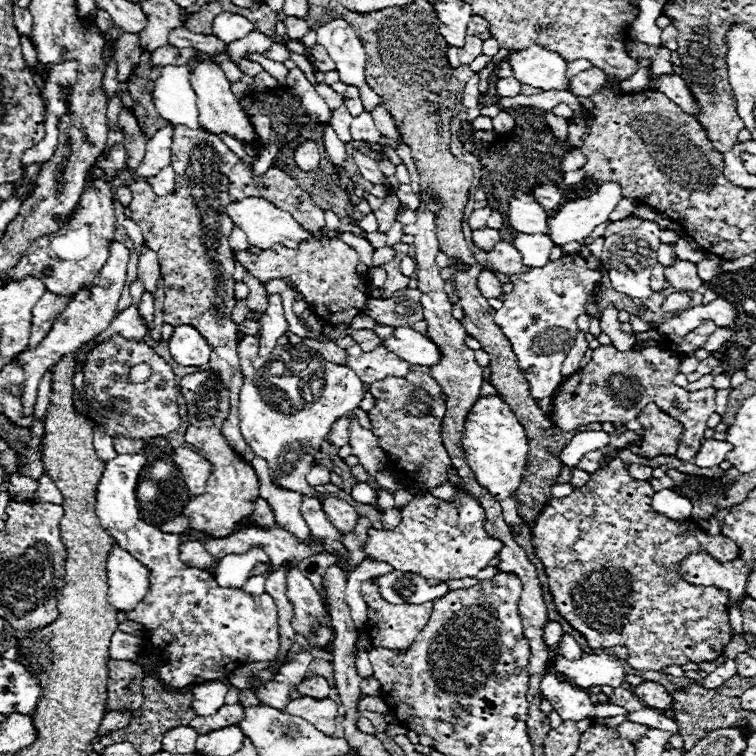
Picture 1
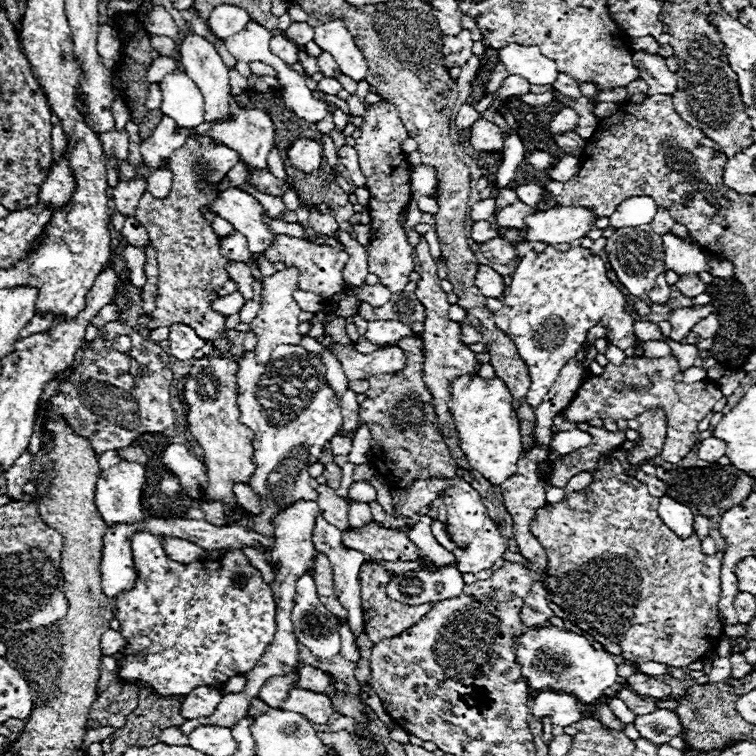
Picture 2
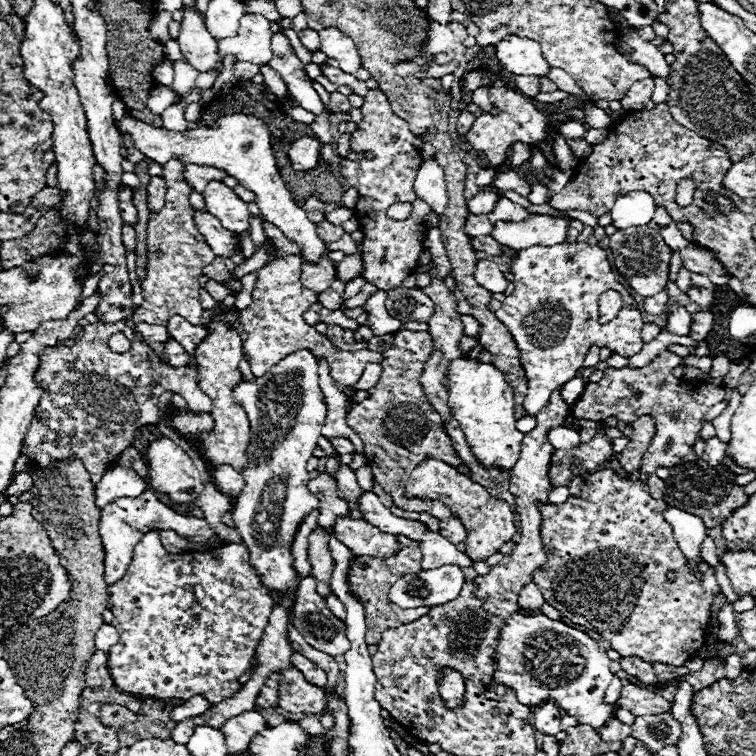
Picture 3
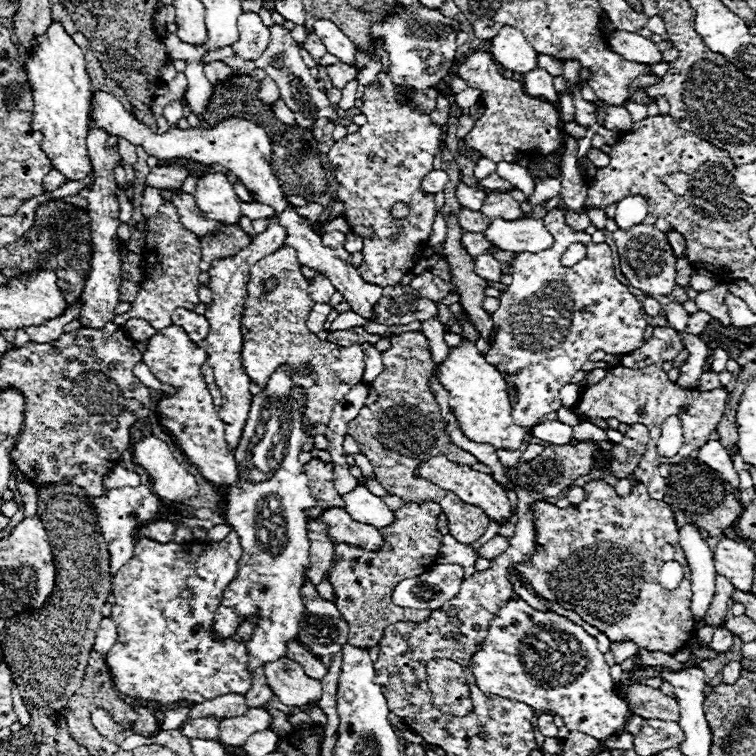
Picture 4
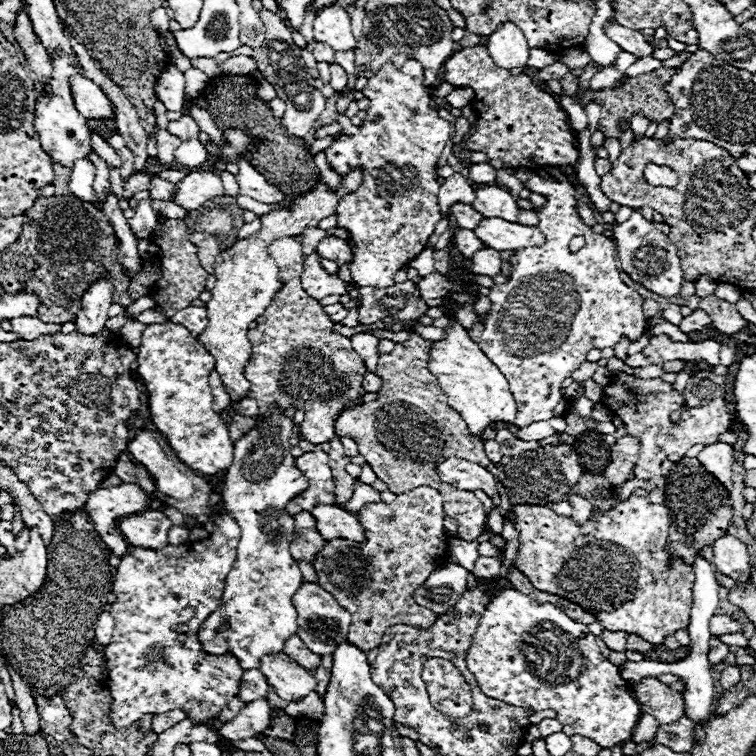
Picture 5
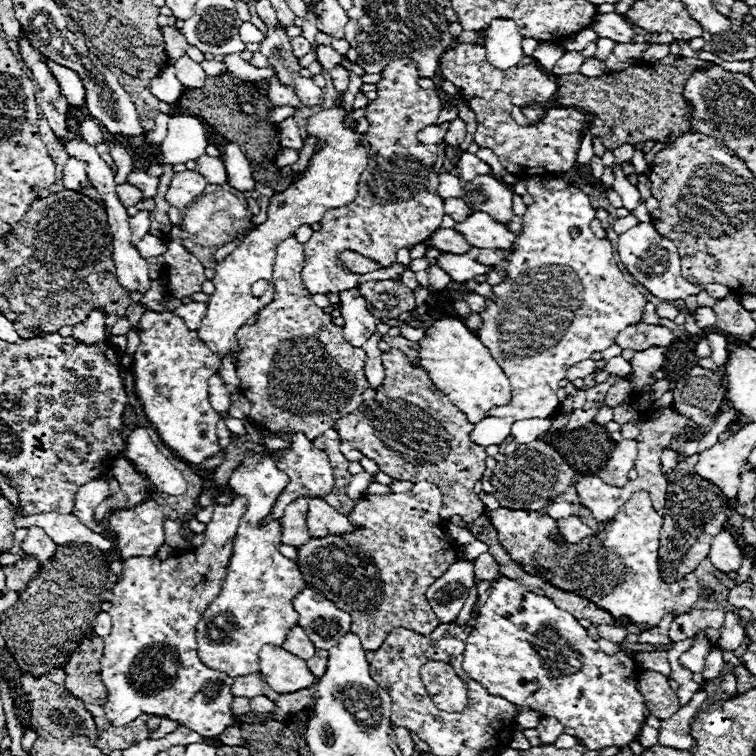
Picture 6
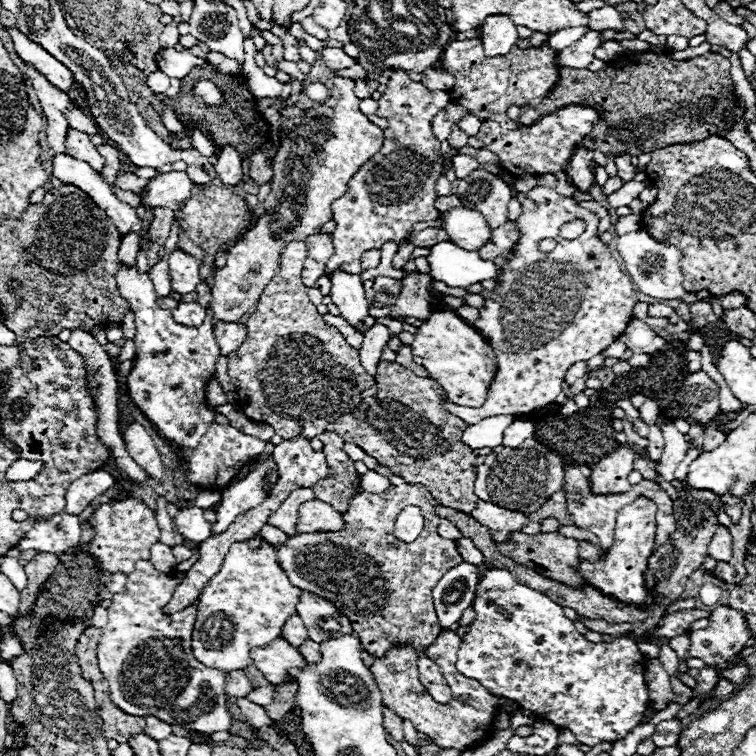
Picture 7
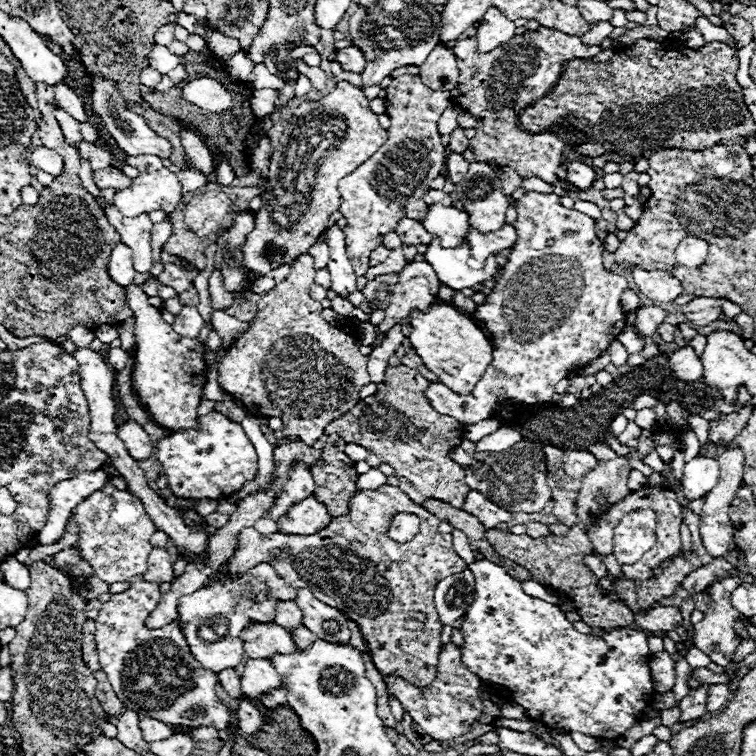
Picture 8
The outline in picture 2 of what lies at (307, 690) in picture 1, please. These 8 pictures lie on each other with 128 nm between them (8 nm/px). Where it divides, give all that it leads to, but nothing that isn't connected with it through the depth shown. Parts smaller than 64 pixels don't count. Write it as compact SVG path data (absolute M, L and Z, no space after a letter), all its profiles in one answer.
M310 664L298 666L298 684L306 690L324 692L328 686L328 674L316 666L310 666Z

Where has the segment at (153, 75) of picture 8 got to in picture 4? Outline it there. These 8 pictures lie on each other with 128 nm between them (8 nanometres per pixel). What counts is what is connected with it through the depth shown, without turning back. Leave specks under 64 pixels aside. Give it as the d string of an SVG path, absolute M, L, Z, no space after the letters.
M170 102L170 104L166 104L164 116L166 116L166 120L168 120L170 124L176 124L176 120L180 120L180 118L184 116L184 106L182 106L182 102Z

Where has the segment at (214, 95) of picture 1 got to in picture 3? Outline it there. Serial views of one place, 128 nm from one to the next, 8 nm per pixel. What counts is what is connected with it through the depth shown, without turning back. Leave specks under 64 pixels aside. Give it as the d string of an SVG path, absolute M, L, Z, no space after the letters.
M184 8L184 18L180 22L180 34L176 38L184 58L198 72L212 70L218 62L218 46L212 34L204 26L204 18L196 8Z

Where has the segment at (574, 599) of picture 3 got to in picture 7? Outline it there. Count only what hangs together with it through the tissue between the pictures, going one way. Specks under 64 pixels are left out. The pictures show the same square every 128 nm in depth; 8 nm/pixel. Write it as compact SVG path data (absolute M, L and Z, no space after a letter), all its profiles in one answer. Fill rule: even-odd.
M638 496L632 504L624 506L622 512L618 514L616 530L614 530L614 544L606 552L606 556L596 564L590 564L584 560L580 562L578 568L582 576L602 594L614 596L616 600L634 604L634 606L650 606L654 602L654 596L648 594L648 590L644 588L644 570L652 554L654 536L656 536L654 516L656 516L656 504L646 496ZM478 500L478 506L472 510L472 516L478 518L478 522L482 522L484 526L488 526L496 542L504 542L510 532L516 532L528 524L526 514L518 514L484 500Z

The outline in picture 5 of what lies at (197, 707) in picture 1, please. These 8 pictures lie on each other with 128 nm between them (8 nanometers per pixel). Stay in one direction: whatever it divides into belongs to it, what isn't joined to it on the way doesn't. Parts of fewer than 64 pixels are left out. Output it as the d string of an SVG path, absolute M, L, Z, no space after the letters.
M174 710L174 712L166 712L166 714L154 714L154 718L152 718L152 728L154 728L156 734L160 734L160 732L168 730L170 726L178 724L178 722L184 720L184 718L186 718L186 714L184 714L182 710Z

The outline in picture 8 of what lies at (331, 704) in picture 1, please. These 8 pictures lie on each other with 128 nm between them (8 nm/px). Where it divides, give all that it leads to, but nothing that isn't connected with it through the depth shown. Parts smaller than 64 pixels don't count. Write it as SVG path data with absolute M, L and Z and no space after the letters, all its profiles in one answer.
M252 622L242 630L244 652L250 658L270 658L272 654L290 654L296 650L296 644L290 632L274 622Z

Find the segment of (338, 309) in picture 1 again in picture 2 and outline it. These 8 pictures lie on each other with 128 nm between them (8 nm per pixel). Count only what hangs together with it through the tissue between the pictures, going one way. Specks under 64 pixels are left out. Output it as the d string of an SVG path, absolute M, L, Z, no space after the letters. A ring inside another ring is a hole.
M232 232L228 236L220 236L220 254L228 258L230 262L246 262L252 254L248 252L246 238L238 232ZM276 234L270 250L264 250L264 256L270 260L270 262L284 262L286 266L296 266L300 270L300 288L306 290L306 292L314 292L318 296L322 296L326 302L338 294L342 288L346 288L344 284L344 278L342 278L342 268L344 264L348 262L348 254L346 252L340 252L332 246L318 246L318 244L312 244L312 242L306 242L306 240L300 240L300 238L292 238L292 236L286 236L286 234Z

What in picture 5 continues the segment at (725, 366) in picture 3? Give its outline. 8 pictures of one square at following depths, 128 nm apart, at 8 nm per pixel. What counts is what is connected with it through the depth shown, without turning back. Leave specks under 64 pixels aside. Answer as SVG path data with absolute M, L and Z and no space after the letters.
M654 336L650 338L648 346L628 356L624 362L632 368L642 368L648 364L664 364L668 360L704 360L710 366L720 364L718 360L720 344L716 340L702 340L702 342L672 342L668 336Z

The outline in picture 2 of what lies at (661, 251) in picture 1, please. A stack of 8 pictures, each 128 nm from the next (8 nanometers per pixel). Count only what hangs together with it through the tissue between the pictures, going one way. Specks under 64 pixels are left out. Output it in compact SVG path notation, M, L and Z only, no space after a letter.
M672 232L662 236L664 240L664 266L666 270L674 270L676 274L700 274L700 272L712 272L708 264L708 254L704 248L694 242L694 238L680 238Z

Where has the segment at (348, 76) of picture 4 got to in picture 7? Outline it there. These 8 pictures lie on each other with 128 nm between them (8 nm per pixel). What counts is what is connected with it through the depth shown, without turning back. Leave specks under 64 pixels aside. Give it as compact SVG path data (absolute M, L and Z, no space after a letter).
M336 76L324 106L304 110L292 120L294 126L288 130L272 160L272 190L262 202L266 212L258 218L256 226L248 230L244 240L228 252L226 266L214 276L210 302L214 324L218 320L238 322L240 316L256 306L264 288L280 270L280 254L286 242L294 238L304 242L308 236L318 234L320 228L332 220L332 202L346 192L348 180L382 148L384 134L360 112L360 102L362 100L354 96L354 80Z

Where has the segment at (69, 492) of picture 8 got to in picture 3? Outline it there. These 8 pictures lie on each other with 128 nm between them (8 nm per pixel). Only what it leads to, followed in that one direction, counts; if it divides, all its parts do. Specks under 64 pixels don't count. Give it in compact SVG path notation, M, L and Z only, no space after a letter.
M150 490L142 492L138 498L118 498L100 510L100 534L102 534L104 552L106 552L106 560L104 560L106 584L114 584L116 580L120 580L126 574L136 542L146 532L152 532L152 530L176 530L182 538L186 538L190 542L202 542L202 544L208 542L214 534L206 520L176 514L174 510L164 506Z

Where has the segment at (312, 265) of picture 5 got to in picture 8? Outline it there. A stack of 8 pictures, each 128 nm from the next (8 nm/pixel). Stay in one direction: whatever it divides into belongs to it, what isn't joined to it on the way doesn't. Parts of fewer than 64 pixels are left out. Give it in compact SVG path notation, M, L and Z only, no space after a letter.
M412 74L396 76L386 92L386 114L392 120L386 144L338 184L340 212L348 220L348 226L342 228L346 236L346 254L358 276L366 274L372 250L382 244L384 234L396 230L402 216L414 220L424 218L428 206L422 198L446 164L446 148L440 142L438 120L442 112L452 106L450 92L430 90L420 76Z

